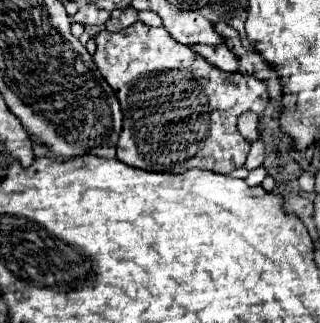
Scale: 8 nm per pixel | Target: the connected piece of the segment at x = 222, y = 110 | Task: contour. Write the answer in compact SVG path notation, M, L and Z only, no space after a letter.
M139 20L115 34L101 30L95 36L95 42L97 52L93 56L93 62L97 64L107 84L115 90L115 96L123 110L123 132L117 142L117 158L121 162L149 172L171 174L183 174L191 168L229 174L245 164L251 144L239 134L237 118L247 110L263 114L265 106L269 104L265 82L253 76L243 76L239 72L223 72L211 66L205 58L197 56L191 46L179 44L175 38L171 38L163 26L153 28Z

